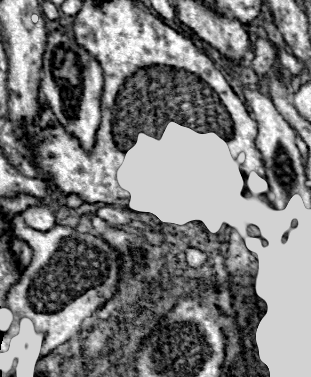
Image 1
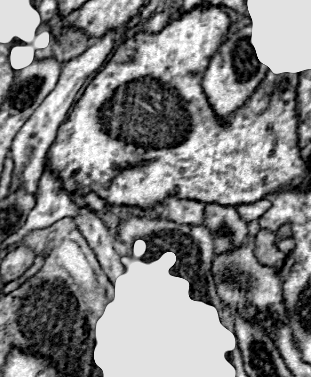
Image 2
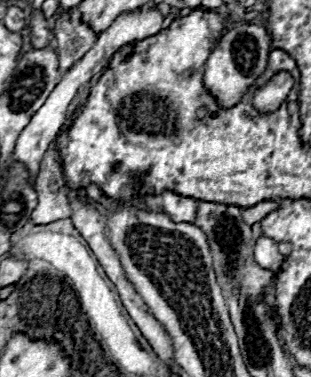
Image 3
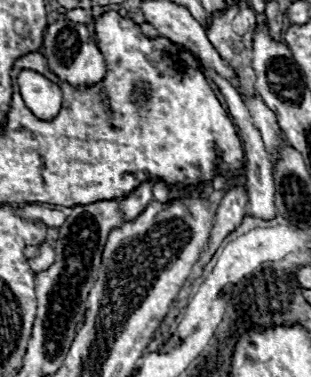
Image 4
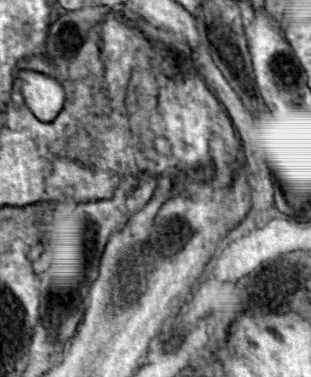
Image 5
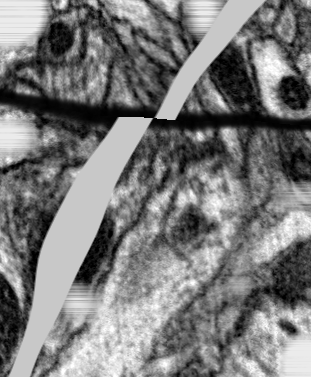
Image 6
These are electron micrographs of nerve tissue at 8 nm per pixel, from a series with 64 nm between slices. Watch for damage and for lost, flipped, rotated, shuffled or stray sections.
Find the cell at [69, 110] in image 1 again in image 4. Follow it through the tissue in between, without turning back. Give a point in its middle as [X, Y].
[68, 49]

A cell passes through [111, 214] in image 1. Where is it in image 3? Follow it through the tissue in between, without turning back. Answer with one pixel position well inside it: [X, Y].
[180, 209]

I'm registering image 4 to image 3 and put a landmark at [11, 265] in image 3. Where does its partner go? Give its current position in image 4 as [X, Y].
[299, 265]

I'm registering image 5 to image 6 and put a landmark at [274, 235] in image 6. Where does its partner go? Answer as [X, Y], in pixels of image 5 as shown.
[254, 245]

